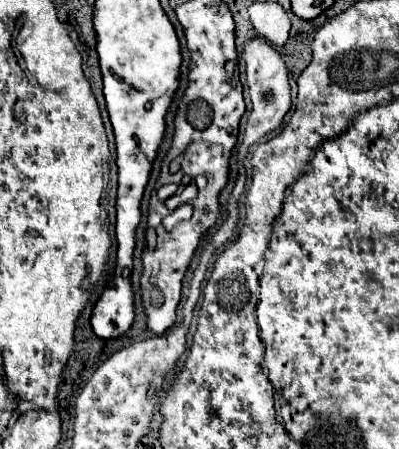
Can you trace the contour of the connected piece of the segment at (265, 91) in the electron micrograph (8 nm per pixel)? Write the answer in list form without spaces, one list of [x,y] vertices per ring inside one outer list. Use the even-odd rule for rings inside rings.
[[[253,39],[245,45],[243,49],[243,59],[247,63],[247,85],[249,85],[249,95],[251,95],[251,115],[247,121],[247,129],[245,129],[245,137],[243,143],[239,147],[239,159],[245,159],[247,151],[251,145],[259,143],[261,137],[265,137],[269,131],[275,131],[281,123],[285,113],[291,109],[291,95],[289,95],[289,79],[287,79],[287,67],[285,61],[281,59],[281,55],[267,45],[263,39]]]

